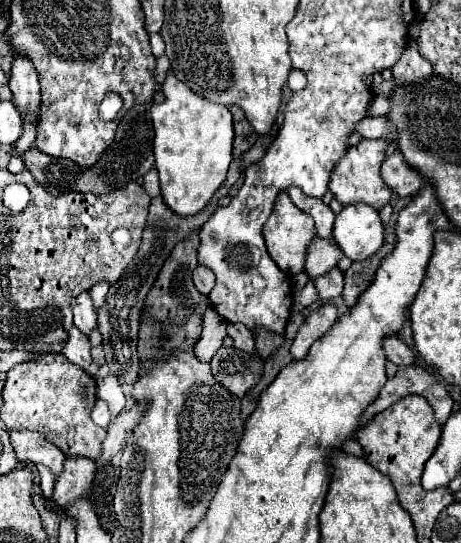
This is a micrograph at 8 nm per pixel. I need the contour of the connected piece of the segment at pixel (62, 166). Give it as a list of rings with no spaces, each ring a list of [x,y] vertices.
[[[137,104],[129,110],[129,114],[125,114],[119,122],[115,140],[119,140],[119,150],[117,146],[111,146],[103,152],[103,156],[99,158],[97,164],[93,164],[91,168],[81,168],[71,160],[65,158],[53,158],[43,154],[37,148],[31,148],[25,154],[25,168],[37,178],[37,182],[41,186],[45,186],[47,192],[51,194],[63,194],[63,192],[91,192],[91,194],[105,194],[115,190],[117,184],[127,184],[139,178],[145,172],[149,172],[155,164],[153,158],[153,124],[151,124],[151,112],[149,112],[151,104]]]

